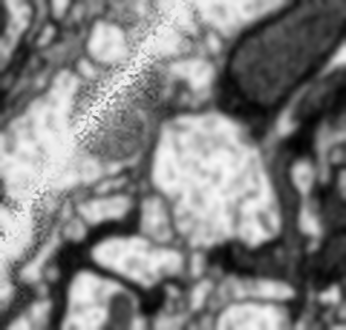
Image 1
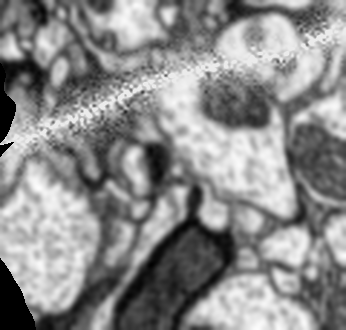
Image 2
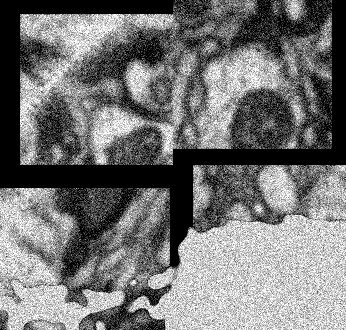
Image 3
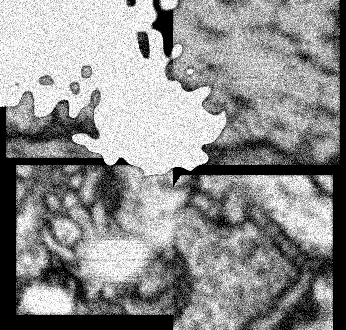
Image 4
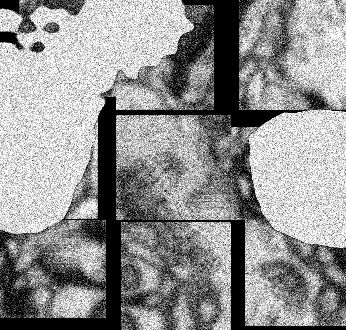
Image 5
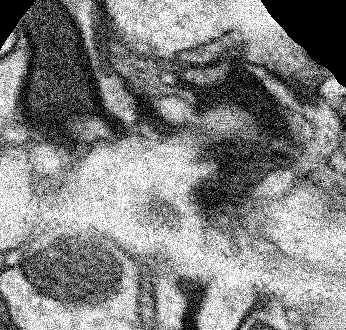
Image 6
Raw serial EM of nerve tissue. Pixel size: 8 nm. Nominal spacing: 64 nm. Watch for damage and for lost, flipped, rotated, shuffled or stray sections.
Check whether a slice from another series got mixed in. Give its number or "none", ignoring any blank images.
4

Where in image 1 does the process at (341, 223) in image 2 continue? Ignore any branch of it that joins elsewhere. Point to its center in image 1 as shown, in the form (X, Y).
(108, 48)

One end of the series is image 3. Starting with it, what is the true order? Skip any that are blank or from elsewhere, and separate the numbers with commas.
3, 5, 2, 6, 1

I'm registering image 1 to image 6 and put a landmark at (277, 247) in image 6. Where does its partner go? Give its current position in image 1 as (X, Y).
(216, 314)

